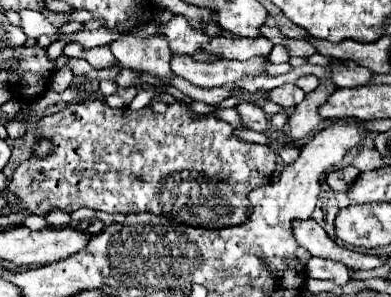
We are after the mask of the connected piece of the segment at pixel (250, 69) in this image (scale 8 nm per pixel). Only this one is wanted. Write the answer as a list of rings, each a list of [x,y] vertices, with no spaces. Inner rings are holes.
[[[171,56],[171,70],[175,76],[189,80],[199,88],[217,88],[227,82],[235,82],[243,76],[263,74],[265,58],[255,56],[245,62],[239,60],[215,60],[215,62],[197,62],[191,56]]]

